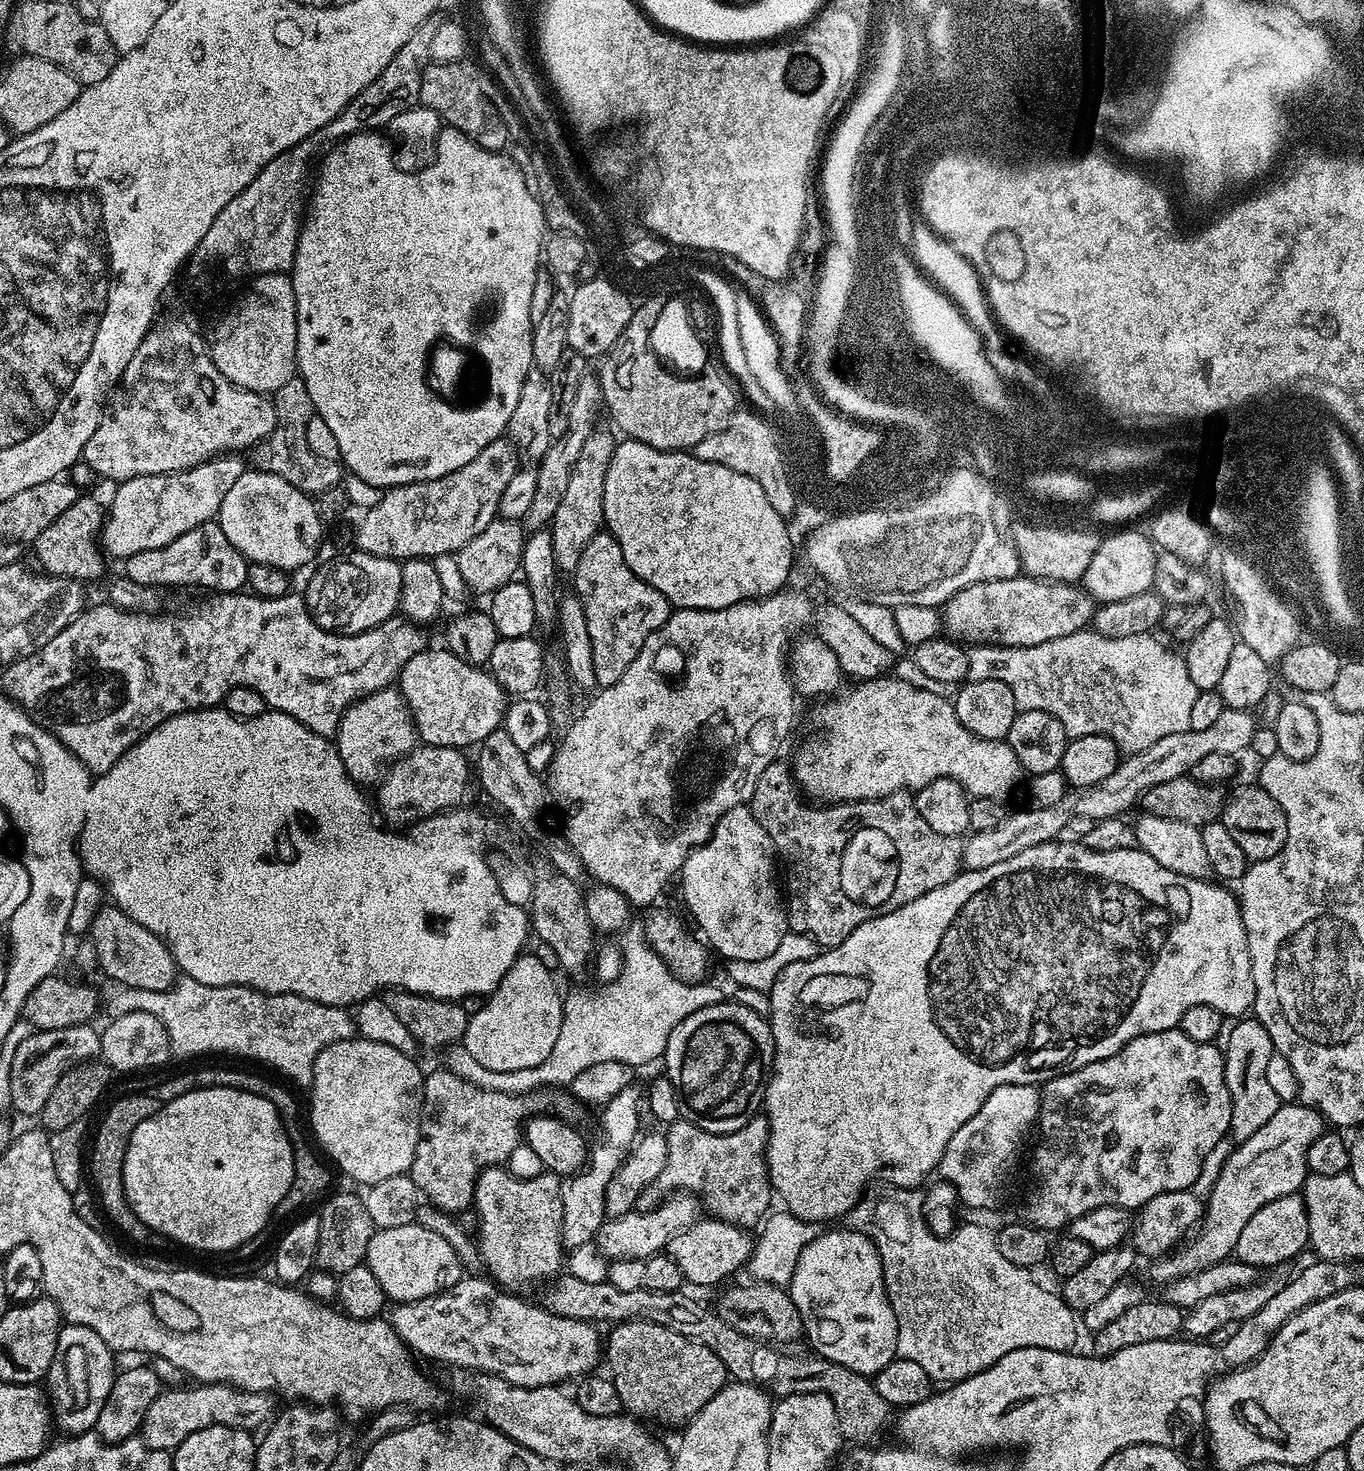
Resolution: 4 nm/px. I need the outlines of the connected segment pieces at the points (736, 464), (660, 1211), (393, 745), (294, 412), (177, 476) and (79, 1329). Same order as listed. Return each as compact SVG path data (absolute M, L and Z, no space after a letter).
M737 411L732 421L722 430L718 430L718 434L710 434L709 437L702 438L702 442L696 444L694 454L706 462L718 462L718 466L738 470L738 474L746 474L754 478L754 482L762 486L770 506L774 506L774 510L778 510L780 516L791 517L791 512L798 507L798 501L784 479L783 465L780 465L775 441L772 440L771 432L767 429L767 423L762 416L755 411L749 411Z
M677 1190L667 1198L661 1199L655 1208L633 1210L624 1216L605 1219L594 1243L604 1257L620 1260L625 1256L628 1260L643 1262L649 1256L663 1253L670 1238L674 1238L674 1234L696 1223L701 1215L700 1208L702 1212L701 1201L693 1193Z
M395 687L383 688L356 701L340 720L334 743L352 781L361 786L375 785L395 760L401 760L418 744L416 724L402 693Z
M293 378L290 382L286 382L286 386L282 386L275 392L274 403L276 411L279 413L278 423L266 439L251 449L251 467L257 472L269 472L275 476L280 476L288 484L307 492L313 498L326 490L337 487L346 475L341 461L318 458L314 454L314 450L310 450L308 445L310 425L313 423L311 420L314 420L314 413L310 394L306 394L303 380Z
M221 454L212 457L211 460L202 462L198 466L186 469L185 472L167 472L166 474L158 474L157 476L139 476L138 478L130 478L123 481L119 485L120 488L112 496L112 505L109 503L106 508L106 519L104 522L104 531L102 533L102 548L109 557L120 556L119 558L127 558L134 554L139 554L141 550L158 550L158 546L166 546L166 542L174 542L174 538L178 538L178 534L186 534L186 530L194 530L194 526L205 524L207 520L213 519L224 506L224 499L230 490L230 486L234 486L234 482L238 482L238 478L242 478L242 474L246 470L246 460L240 454Z
M65 1323L60 1329L56 1357L46 1377L46 1399L50 1405L50 1416L61 1428L61 1433L68 1436L79 1436L82 1432L95 1429L98 1414L102 1414L102 1406L106 1398L110 1398L110 1390L114 1386L114 1378L118 1371L117 1357L94 1330L81 1324Z

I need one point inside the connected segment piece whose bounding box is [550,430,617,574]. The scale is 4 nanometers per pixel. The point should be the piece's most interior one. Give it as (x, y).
(581, 516)

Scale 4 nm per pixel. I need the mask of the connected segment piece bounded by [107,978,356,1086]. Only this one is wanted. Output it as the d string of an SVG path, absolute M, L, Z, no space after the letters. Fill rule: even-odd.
M187 978L177 979L165 992L121 987L108 1000L108 1016L145 1012L166 1026L172 1051L179 1056L225 1052L261 1060L296 1084L311 1085L312 1067L322 1050L334 1042L353 1039L356 1022L346 1008L326 1006L294 994L266 994L247 986L206 986Z

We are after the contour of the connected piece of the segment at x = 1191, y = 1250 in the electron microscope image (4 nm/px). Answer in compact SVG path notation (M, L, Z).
M1299 1102L1281 1103L1274 1118L1270 1118L1262 1130L1254 1130L1250 1138L1239 1141L1236 1149L1232 1148L1227 1153L1221 1174L1207 1196L1206 1215L1201 1219L1198 1231L1183 1246L1153 1259L1149 1263L1152 1264L1148 1268L1149 1278L1157 1286L1163 1286L1179 1276L1194 1274L1229 1259L1235 1253L1238 1237L1242 1235L1246 1222L1250 1222L1250 1218L1254 1218L1266 1202L1299 1193L1304 1187L1308 1166L1306 1150L1310 1150L1314 1138L1325 1130L1324 1117L1314 1109Z

